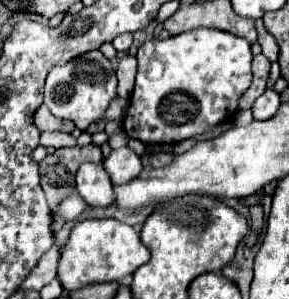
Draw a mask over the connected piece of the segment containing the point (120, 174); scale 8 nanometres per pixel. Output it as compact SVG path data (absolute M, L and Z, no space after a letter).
M130 147L112 149L112 153L102 161L112 183L128 183L142 171L140 157Z

